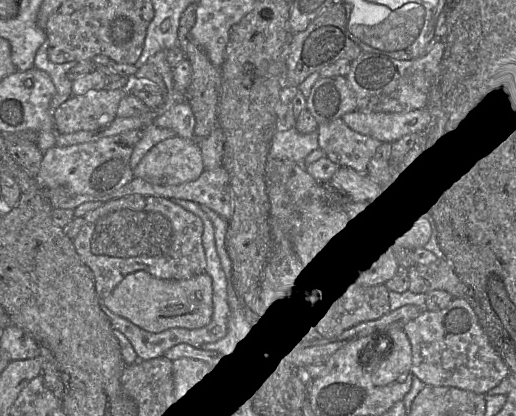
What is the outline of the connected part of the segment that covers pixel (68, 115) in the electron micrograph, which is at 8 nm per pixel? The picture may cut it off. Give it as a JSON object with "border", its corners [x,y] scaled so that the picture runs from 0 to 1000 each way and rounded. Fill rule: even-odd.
{"border":[[[240,214],[171,219],[161,228],[138,228],[105,264],[107,317],[134,322],[151,315],[184,315],[221,291],[234,238],[248,224]]]}

